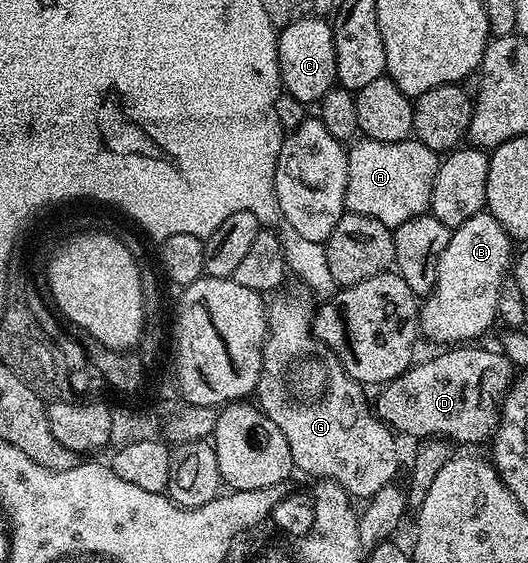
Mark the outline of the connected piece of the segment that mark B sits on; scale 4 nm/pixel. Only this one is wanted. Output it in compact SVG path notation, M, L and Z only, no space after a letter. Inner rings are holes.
M483 212L464 220L464 224L453 227L448 248L440 256L436 284L431 294L425 295L420 306L420 330L434 342L442 344L470 344L489 328L498 318L498 301L502 281L512 266L512 239L502 225L491 214Z

